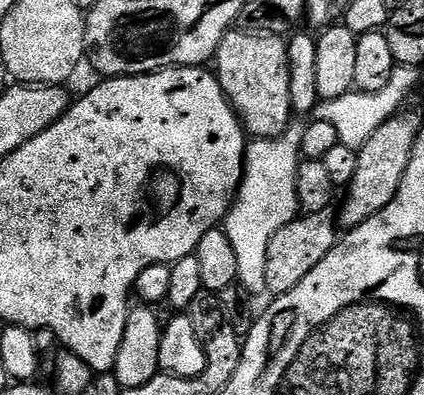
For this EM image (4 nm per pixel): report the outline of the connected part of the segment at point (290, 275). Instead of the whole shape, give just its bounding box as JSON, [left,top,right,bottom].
[264,210,340,296]

